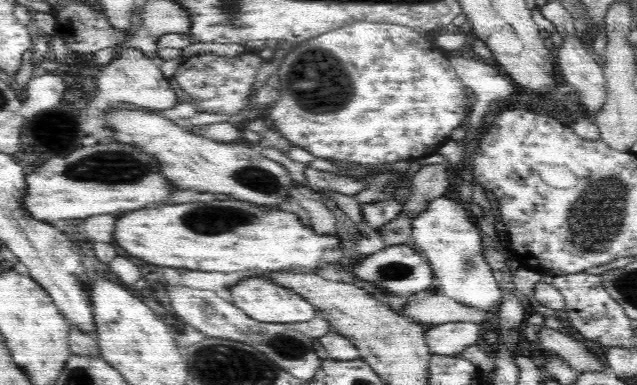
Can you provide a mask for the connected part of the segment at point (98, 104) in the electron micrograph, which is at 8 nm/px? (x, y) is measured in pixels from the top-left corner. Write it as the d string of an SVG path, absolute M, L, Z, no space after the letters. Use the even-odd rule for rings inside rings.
M122 47L112 62L103 65L103 70L95 82L97 82L97 91L93 96L94 100L87 102L87 105L98 110L111 110L112 102L128 102L136 108L158 112L173 107L178 102L174 89L170 87L167 77L154 63L152 56L132 47Z

